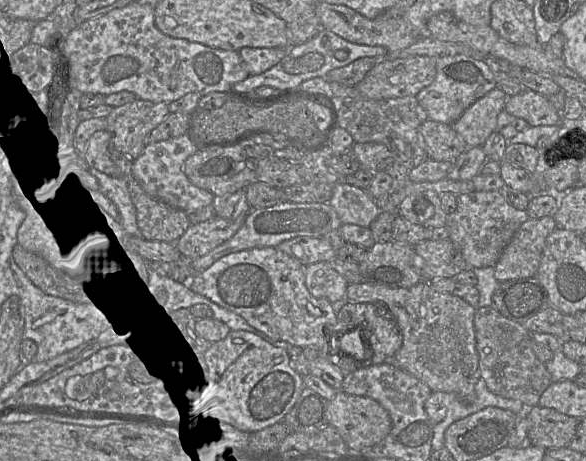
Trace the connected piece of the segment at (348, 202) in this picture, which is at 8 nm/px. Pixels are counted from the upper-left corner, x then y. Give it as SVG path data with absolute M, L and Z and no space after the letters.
M343 180L333 186L328 204L337 213L342 224L369 227L380 213L375 200L366 190Z

